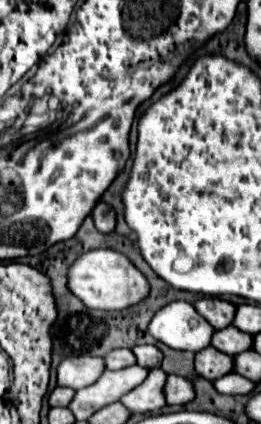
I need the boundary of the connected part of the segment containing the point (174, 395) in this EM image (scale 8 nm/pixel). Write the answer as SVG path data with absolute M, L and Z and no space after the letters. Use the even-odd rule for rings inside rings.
M168 375L164 393L166 393L168 405L186 405L194 397L192 381L184 379L184 377L178 377L178 375Z

